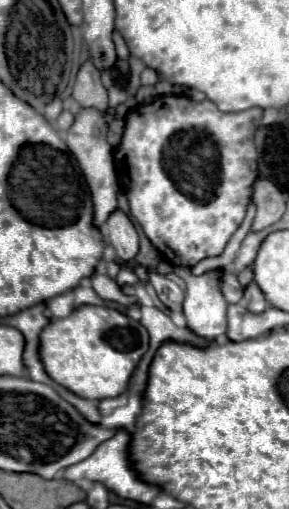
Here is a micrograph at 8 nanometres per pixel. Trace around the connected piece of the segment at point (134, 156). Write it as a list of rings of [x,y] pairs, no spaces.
[[[160,96],[152,104],[138,106],[126,114],[124,138],[114,152],[118,178],[130,202],[132,216],[140,222],[150,242],[160,250],[162,258],[174,266],[192,268],[208,256],[220,256],[230,236],[242,224],[252,196],[252,184],[259,174],[254,122],[260,116],[260,108],[226,114],[210,100],[194,102],[188,96]]]

